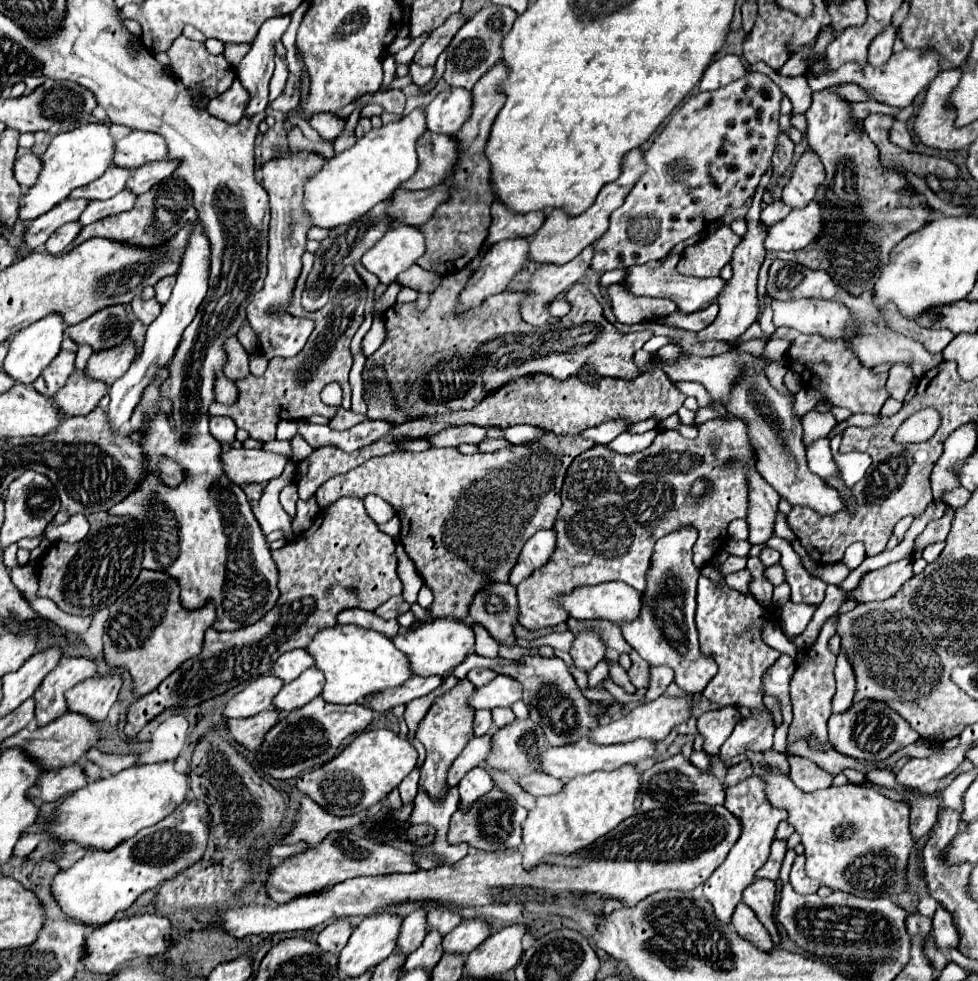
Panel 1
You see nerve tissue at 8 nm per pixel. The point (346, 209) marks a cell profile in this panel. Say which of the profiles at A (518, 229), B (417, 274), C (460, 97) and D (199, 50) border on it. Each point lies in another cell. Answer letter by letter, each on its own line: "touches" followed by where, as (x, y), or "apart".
A: apart
B: apart
C: touches (424, 120)
D: apart

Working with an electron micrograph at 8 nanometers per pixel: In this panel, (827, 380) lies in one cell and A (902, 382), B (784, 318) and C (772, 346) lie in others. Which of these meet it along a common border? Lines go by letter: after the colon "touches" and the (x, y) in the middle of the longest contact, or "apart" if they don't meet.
A: touches (885, 384)
B: touches (809, 333)
C: touches (786, 339)

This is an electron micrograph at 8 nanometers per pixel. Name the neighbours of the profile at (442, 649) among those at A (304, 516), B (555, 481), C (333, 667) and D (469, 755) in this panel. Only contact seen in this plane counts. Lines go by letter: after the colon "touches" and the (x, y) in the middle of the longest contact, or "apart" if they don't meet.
A: apart
B: touches (451, 617)
C: touches (404, 655)
D: apart

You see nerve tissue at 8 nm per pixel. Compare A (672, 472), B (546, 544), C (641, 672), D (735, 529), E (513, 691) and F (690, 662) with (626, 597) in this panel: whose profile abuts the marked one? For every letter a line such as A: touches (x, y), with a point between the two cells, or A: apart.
A: touches (589, 585)
B: apart
C: apart
D: apart
E: apart
F: touches (638, 612)

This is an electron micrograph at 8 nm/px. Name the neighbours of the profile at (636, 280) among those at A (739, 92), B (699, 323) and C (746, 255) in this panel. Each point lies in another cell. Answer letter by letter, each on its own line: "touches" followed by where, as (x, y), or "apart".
A: touches (651, 261)
B: touches (686, 313)
C: touches (721, 291)

